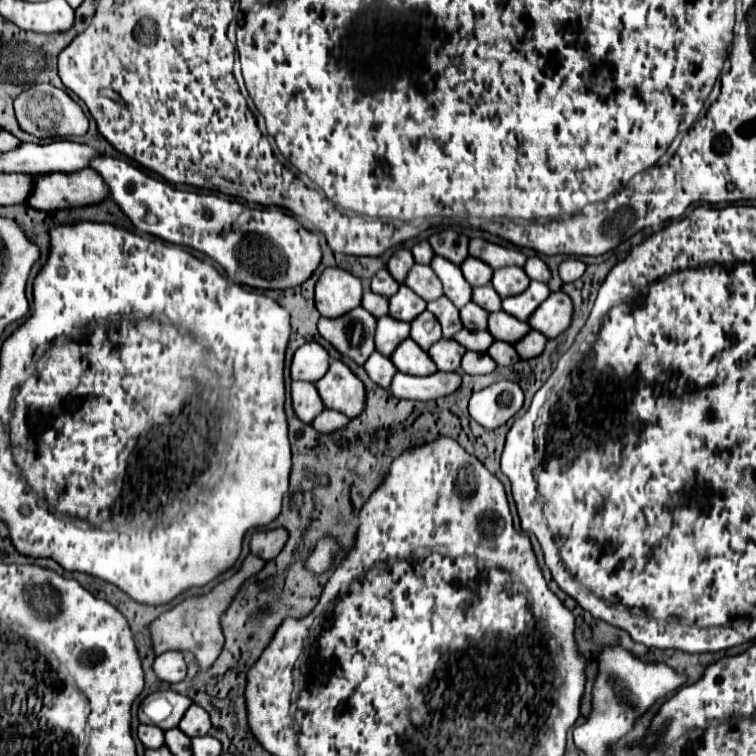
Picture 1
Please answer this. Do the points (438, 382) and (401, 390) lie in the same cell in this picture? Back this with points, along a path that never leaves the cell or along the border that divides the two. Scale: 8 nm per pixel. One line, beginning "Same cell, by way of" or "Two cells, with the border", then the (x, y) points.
Same cell, by way of (419, 384)

